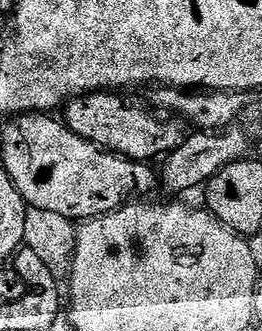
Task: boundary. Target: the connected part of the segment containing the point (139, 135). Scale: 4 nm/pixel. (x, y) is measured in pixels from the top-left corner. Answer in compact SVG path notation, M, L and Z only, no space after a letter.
M95 91L69 100L64 107L66 126L92 145L130 160L154 161L157 155L169 155L186 140L187 128L177 118L163 117L149 106L137 107L134 103L125 103L118 95L121 94Z

